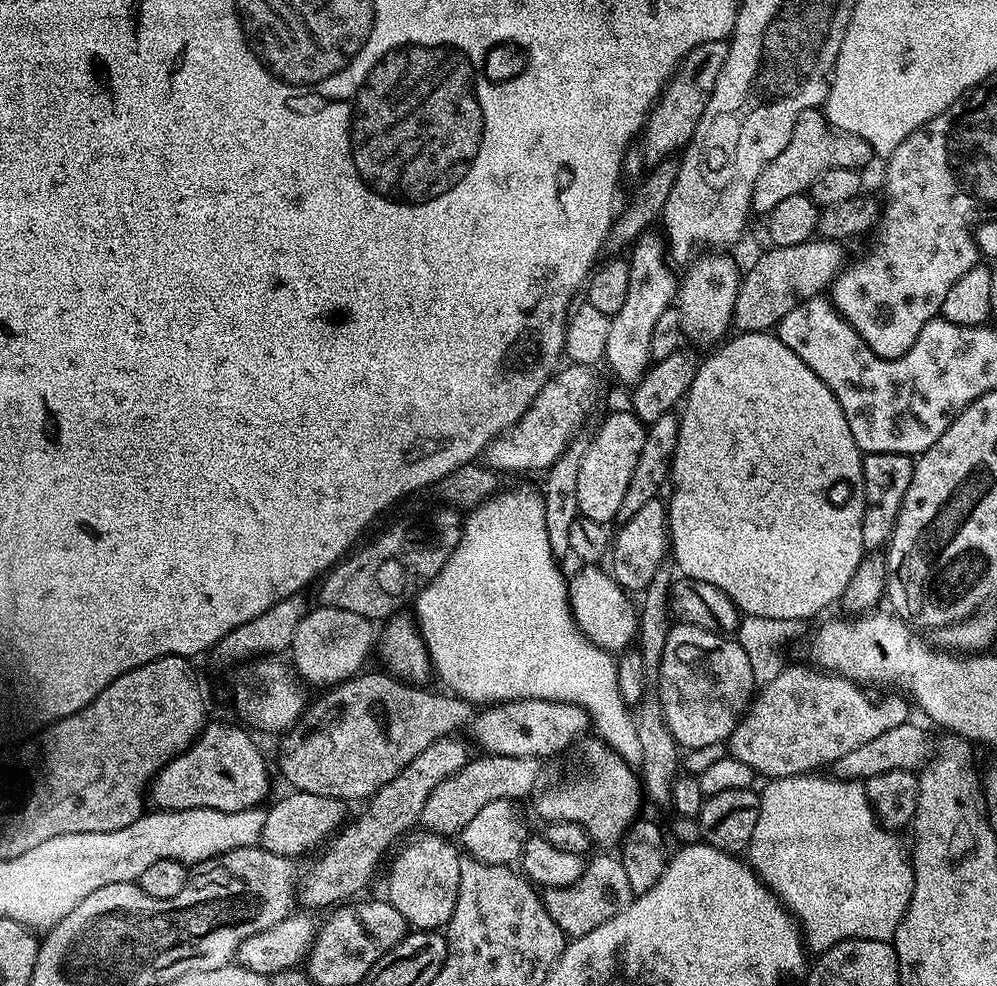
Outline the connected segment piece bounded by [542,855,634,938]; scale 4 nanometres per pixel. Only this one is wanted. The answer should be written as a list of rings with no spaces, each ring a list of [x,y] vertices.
[[[615,855],[594,856],[585,863],[584,873],[582,878],[578,878],[578,882],[565,888],[543,889],[542,899],[546,906],[546,914],[550,914],[554,922],[558,922],[565,937],[575,938],[582,934],[590,934],[590,930],[598,930],[602,922],[610,922],[614,914],[626,910],[626,906],[634,899],[622,862]]]

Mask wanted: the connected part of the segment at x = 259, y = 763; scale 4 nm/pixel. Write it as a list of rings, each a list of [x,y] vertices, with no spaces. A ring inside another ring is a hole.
[[[209,723],[200,737],[185,752],[156,773],[150,785],[150,800],[166,812],[209,808],[237,812],[259,808],[268,796],[268,764],[252,741],[253,733],[236,724]]]

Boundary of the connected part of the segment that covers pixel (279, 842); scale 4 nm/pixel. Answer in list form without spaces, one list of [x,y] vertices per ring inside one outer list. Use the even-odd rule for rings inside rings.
[[[295,790],[289,793],[289,796],[282,797],[272,809],[269,807],[265,811],[259,847],[279,856],[300,858],[303,852],[308,852],[311,848],[319,849],[345,823],[346,804],[345,801],[336,800],[333,796]]]

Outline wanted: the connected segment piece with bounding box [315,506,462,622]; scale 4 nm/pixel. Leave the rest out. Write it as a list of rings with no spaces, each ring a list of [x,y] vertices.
[[[451,506],[435,507],[420,517],[408,516],[390,525],[365,548],[357,547],[319,581],[315,603],[348,610],[373,622],[387,621],[403,609],[403,604],[411,605],[446,566],[460,541],[461,513]]]

